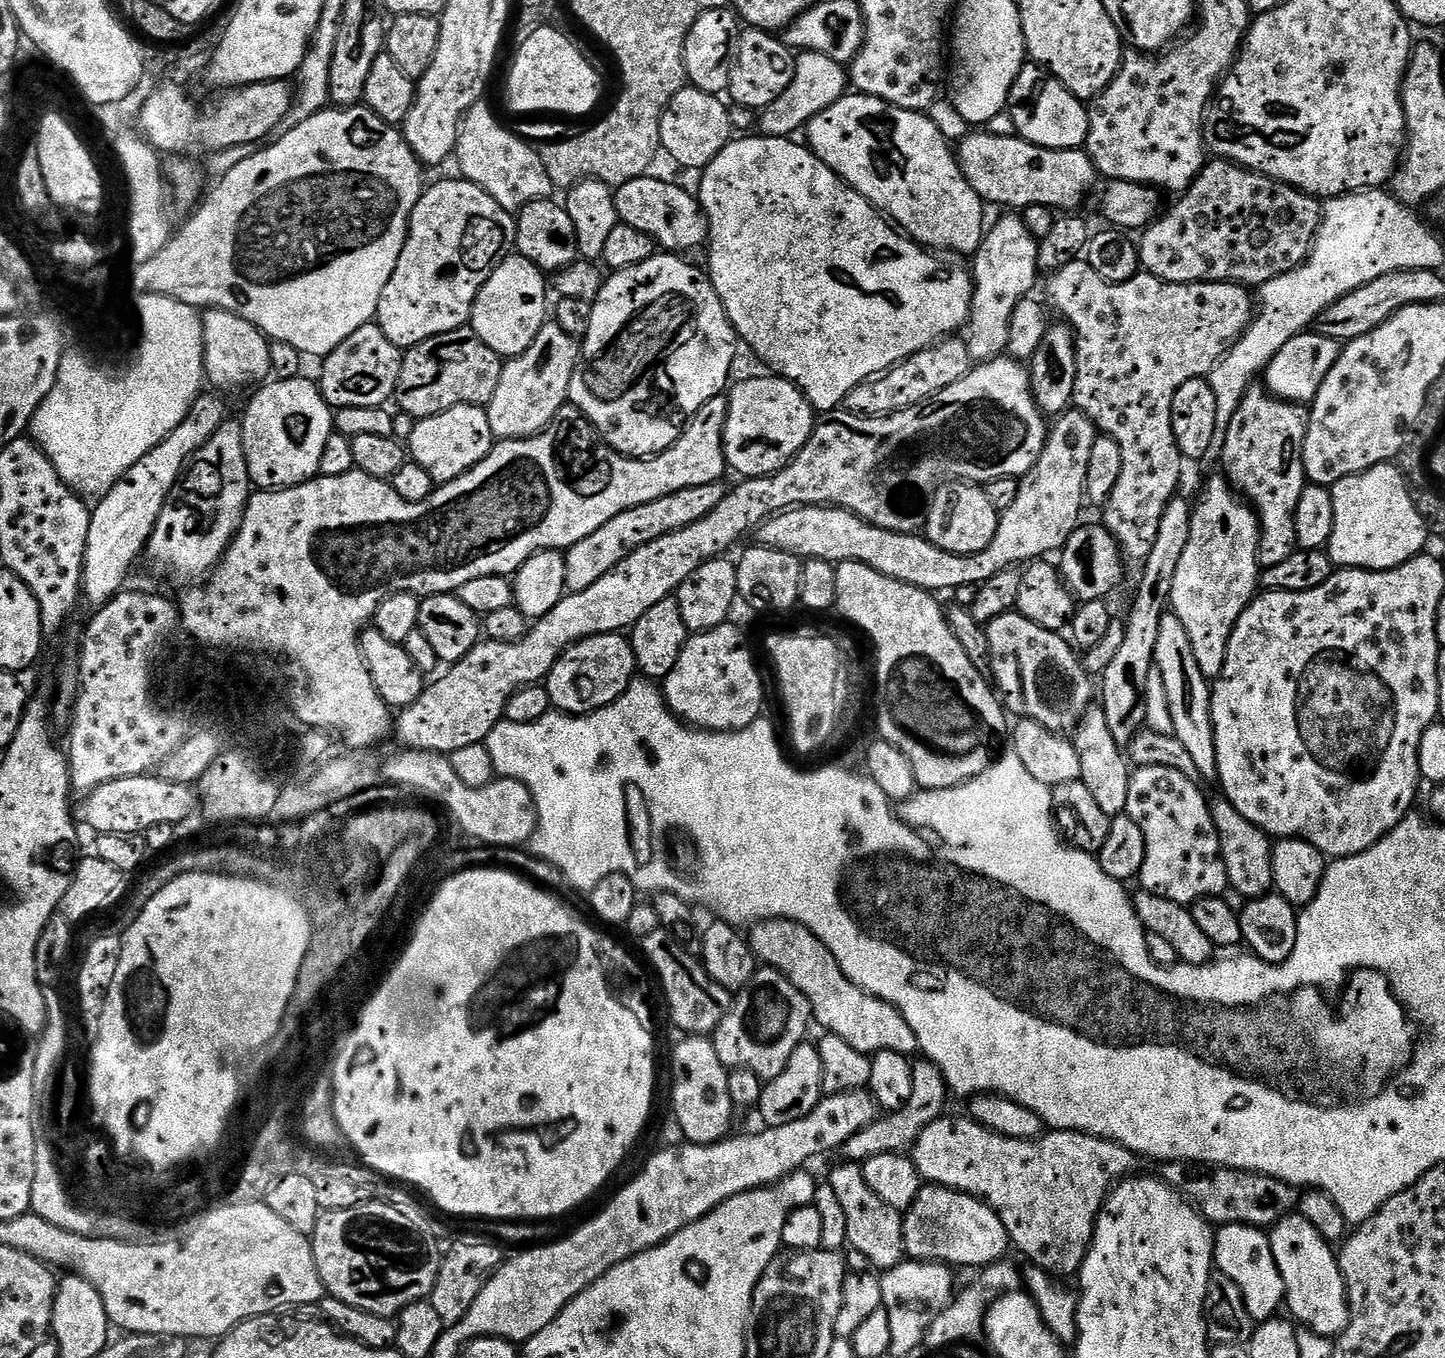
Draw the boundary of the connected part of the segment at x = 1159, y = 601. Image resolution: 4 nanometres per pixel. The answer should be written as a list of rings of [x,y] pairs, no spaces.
[[[1177,494],[1173,496],[1172,501],[1166,506],[1166,510],[1162,510],[1162,522],[1158,522],[1158,534],[1154,534],[1154,542],[1150,546],[1150,554],[1144,559],[1142,567],[1139,569],[1140,581],[1136,584],[1136,593],[1132,596],[1132,609],[1129,610],[1128,616],[1124,620],[1124,637],[1122,638],[1122,646],[1118,649],[1118,654],[1114,654],[1113,660],[1110,662],[1110,666],[1106,666],[1103,676],[1099,677],[1098,680],[1098,696],[1102,701],[1102,707],[1106,714],[1106,722],[1110,726],[1110,734],[1114,736],[1114,742],[1121,746],[1126,746],[1132,739],[1135,738],[1137,732],[1141,731],[1145,727],[1146,721],[1144,718],[1144,697],[1142,695],[1146,682],[1148,681],[1148,675],[1150,670],[1154,667],[1154,646],[1158,646],[1158,626],[1160,620],[1169,611],[1170,608],[1170,597],[1172,595],[1172,587],[1174,586],[1174,573],[1178,570],[1178,561],[1182,558],[1183,551],[1186,550],[1186,542],[1190,540],[1190,522],[1192,521],[1192,504],[1189,501],[1184,501],[1183,495]]]

